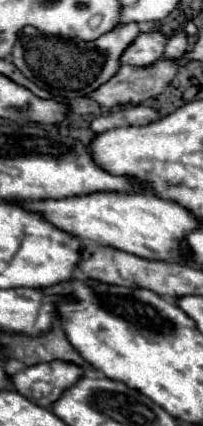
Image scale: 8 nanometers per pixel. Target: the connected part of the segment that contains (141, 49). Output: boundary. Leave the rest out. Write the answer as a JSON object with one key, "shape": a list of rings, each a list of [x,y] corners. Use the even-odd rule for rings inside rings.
{"shape":[[[157,31],[157,33],[141,33],[131,43],[131,47],[127,47],[127,51],[123,51],[119,61],[127,63],[127,65],[137,65],[137,67],[153,65],[163,55],[165,43],[167,43],[167,37],[161,31]]]}

